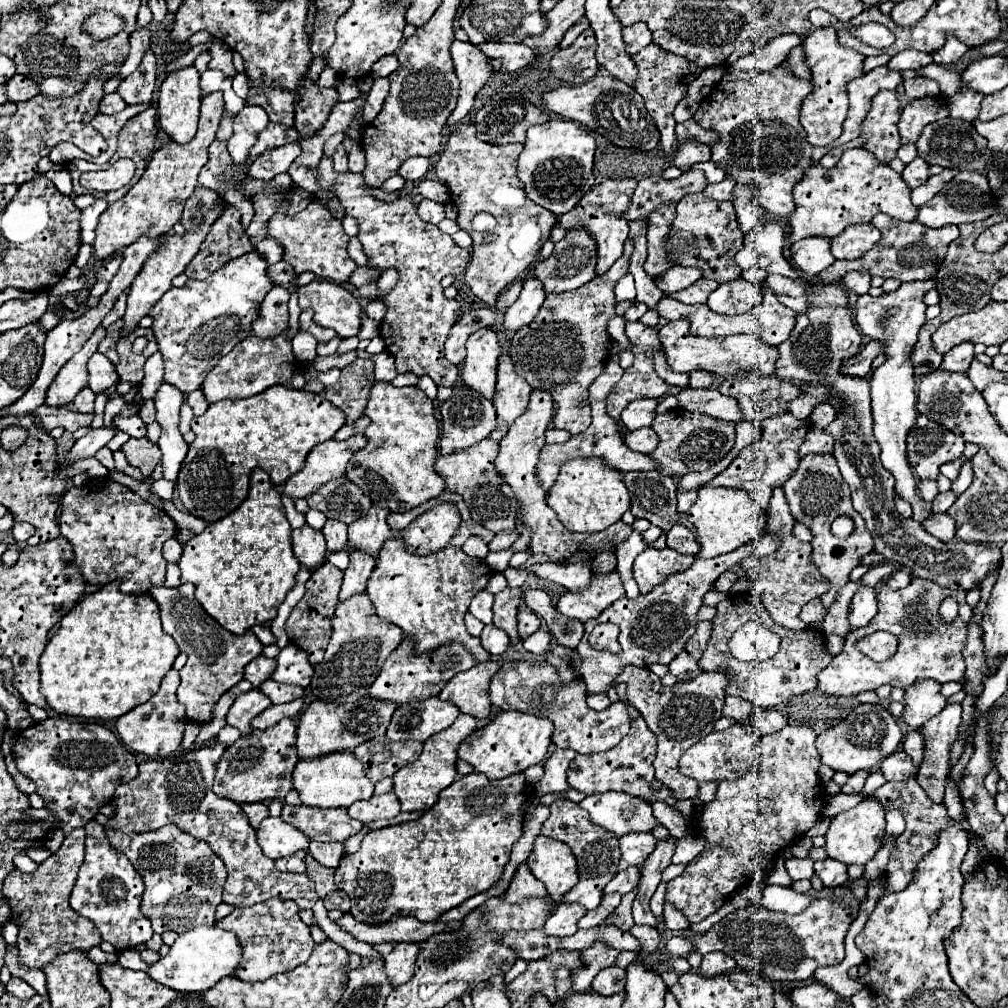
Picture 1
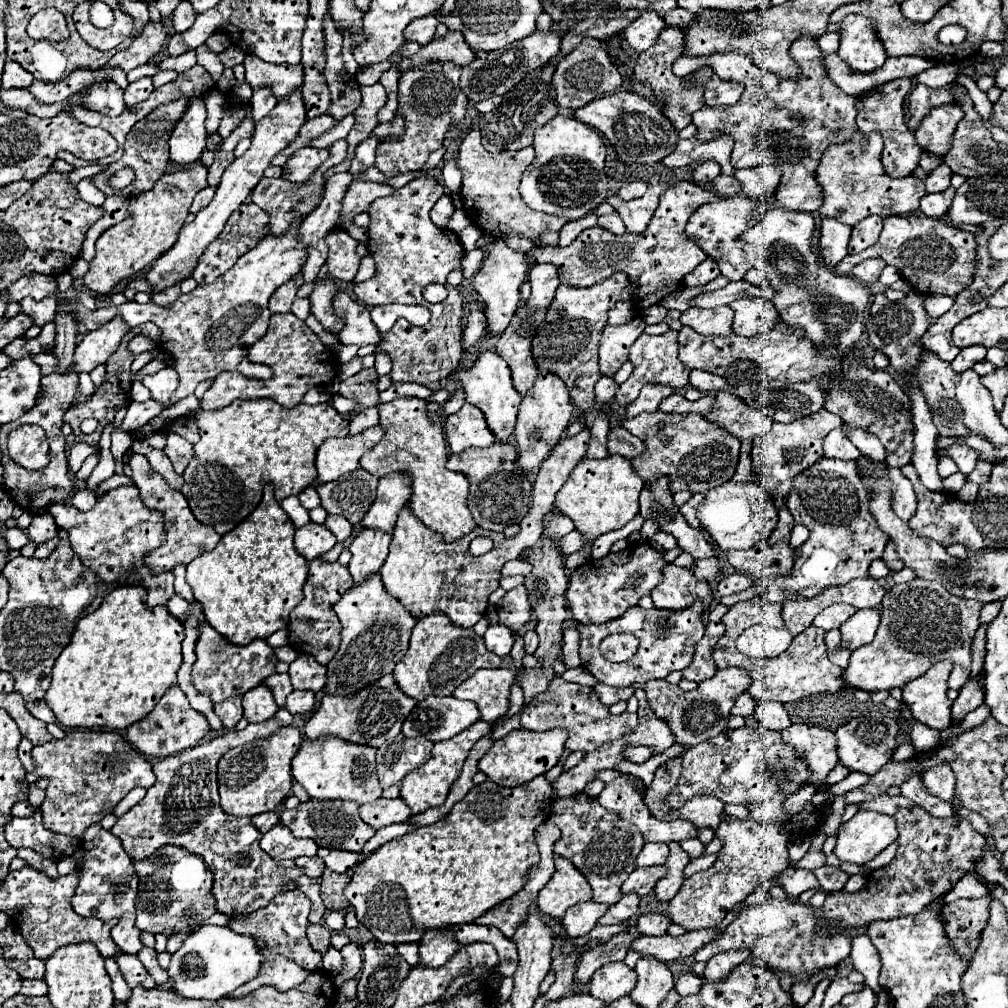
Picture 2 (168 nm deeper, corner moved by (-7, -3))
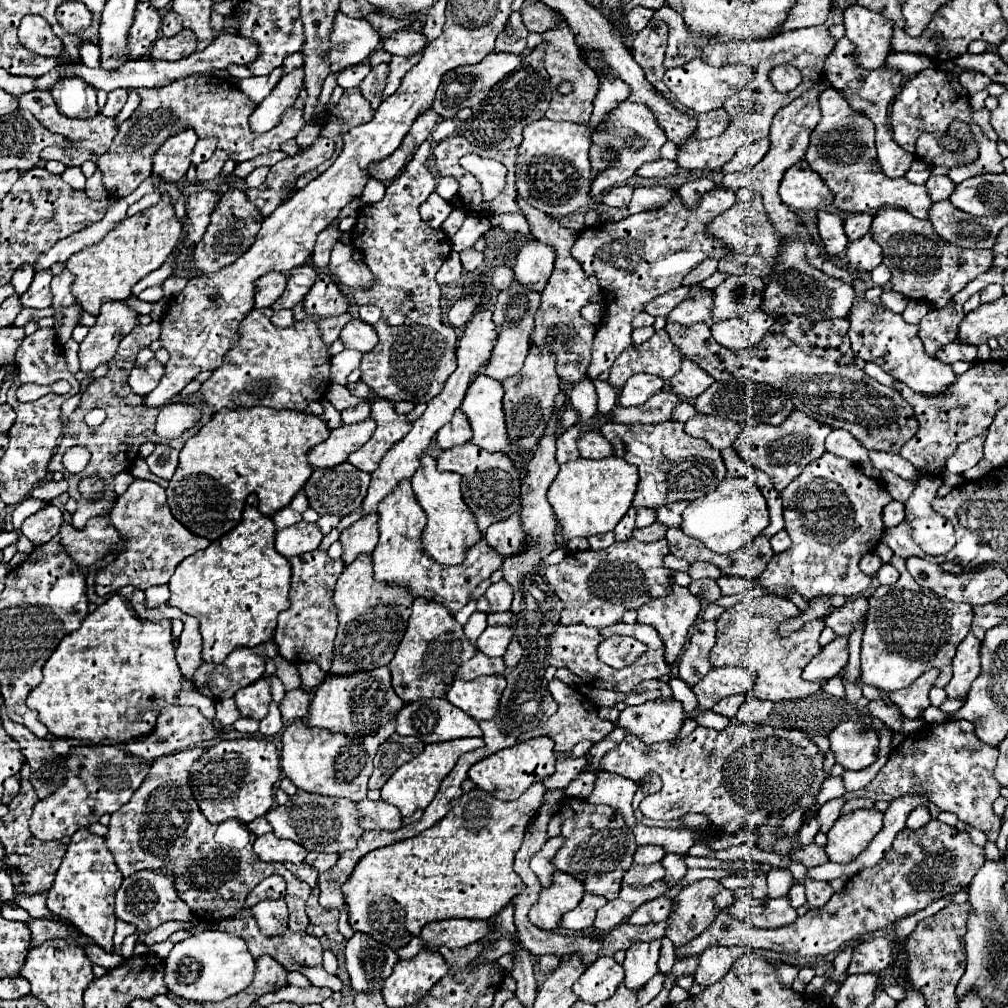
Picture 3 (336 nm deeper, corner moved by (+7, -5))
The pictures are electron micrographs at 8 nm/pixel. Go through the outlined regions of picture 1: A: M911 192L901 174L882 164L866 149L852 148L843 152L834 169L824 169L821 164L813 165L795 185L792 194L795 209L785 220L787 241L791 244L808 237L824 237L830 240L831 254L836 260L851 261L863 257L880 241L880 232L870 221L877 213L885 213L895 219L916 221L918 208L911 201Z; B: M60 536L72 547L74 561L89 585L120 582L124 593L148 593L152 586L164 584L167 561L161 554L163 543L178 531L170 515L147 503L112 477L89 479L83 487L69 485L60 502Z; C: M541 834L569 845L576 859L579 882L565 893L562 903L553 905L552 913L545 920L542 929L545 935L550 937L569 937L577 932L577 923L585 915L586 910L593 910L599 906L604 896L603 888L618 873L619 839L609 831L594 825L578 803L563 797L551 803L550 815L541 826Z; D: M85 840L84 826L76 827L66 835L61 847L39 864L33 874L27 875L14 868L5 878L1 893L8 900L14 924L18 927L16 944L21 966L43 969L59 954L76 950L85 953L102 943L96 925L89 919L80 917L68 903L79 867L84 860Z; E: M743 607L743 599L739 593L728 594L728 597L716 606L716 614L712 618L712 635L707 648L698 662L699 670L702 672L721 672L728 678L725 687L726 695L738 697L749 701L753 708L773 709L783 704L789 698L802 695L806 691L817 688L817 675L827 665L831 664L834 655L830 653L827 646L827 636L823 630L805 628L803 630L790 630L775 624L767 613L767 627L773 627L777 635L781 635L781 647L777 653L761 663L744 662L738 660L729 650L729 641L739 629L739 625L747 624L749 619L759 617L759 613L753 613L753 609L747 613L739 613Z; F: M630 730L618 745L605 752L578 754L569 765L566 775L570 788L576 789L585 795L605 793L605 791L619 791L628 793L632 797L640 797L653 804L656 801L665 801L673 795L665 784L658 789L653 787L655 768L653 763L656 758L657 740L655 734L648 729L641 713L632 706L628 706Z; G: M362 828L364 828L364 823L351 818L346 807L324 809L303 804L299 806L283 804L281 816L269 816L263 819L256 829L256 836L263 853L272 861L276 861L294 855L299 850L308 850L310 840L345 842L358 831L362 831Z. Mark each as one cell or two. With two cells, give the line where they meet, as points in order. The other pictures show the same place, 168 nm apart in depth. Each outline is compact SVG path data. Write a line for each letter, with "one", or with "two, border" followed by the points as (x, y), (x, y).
A: two, border (870, 222), (850, 224), (830, 240)
B: one
C: two, border (562, 902), (577, 902), (586, 909)
D: one
E: one
F: one
G: two, border (281, 816), (283, 820), (298, 828), (310, 839)

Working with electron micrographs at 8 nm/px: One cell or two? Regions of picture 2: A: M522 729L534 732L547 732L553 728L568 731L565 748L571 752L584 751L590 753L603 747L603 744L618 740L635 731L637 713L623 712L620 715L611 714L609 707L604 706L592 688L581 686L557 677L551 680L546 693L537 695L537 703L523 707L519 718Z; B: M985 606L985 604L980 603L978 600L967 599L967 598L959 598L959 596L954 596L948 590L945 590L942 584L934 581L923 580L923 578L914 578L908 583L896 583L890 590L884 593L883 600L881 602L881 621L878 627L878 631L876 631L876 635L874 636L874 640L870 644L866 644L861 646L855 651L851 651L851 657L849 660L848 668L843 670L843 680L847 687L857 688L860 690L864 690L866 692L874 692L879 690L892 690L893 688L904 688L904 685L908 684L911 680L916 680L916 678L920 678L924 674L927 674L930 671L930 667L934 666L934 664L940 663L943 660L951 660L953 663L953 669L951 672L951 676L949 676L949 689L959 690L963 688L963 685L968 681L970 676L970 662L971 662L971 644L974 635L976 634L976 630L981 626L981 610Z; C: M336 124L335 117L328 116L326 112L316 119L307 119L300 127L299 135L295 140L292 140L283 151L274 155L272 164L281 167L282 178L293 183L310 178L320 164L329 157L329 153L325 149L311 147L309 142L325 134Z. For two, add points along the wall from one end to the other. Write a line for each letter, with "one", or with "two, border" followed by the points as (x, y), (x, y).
A: one
B: one
C: two, border (308, 146), (294, 151), (285, 160), (283, 167)

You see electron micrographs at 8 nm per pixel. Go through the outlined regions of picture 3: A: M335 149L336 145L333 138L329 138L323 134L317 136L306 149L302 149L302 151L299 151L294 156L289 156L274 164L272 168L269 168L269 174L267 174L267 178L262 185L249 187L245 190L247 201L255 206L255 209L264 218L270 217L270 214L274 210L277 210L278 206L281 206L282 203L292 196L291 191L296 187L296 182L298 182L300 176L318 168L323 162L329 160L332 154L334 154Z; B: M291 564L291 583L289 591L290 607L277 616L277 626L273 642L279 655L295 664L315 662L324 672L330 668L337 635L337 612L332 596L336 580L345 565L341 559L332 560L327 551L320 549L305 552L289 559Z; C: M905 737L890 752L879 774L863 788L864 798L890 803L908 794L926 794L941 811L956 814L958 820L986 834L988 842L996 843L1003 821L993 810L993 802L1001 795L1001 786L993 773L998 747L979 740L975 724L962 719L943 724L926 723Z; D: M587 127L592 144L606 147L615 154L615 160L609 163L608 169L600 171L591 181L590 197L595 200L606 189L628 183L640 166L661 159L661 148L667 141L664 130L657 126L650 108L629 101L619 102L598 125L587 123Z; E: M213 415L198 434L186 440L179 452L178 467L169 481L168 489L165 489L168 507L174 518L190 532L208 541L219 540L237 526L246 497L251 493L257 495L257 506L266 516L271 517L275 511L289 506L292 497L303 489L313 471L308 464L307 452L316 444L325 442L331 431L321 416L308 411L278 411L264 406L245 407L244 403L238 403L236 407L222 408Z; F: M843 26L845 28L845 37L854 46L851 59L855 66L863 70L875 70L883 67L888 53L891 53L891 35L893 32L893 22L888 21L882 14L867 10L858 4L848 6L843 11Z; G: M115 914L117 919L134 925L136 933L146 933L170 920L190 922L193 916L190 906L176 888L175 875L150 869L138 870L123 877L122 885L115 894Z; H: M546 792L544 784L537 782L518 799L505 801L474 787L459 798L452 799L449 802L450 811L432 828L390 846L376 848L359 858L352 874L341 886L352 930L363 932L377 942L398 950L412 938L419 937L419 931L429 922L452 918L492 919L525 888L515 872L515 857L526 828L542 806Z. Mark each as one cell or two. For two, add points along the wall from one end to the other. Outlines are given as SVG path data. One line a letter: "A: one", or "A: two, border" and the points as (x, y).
A: one
B: one
C: one
D: one
E: one
F: one
G: one
H: one

